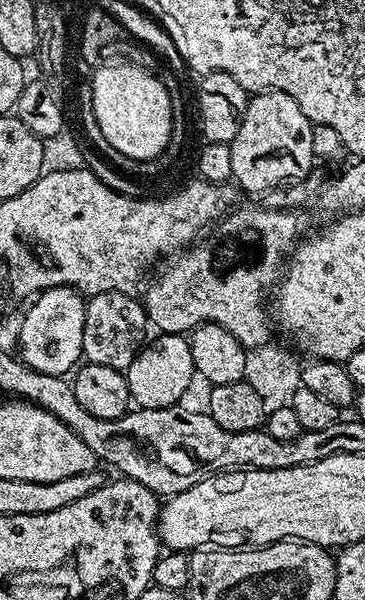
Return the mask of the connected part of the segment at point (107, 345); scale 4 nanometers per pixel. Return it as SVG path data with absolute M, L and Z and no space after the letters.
M99 293L87 298L84 311L83 360L102 367L128 370L132 361L144 349L144 336L150 332L150 322L143 304L130 293Z

